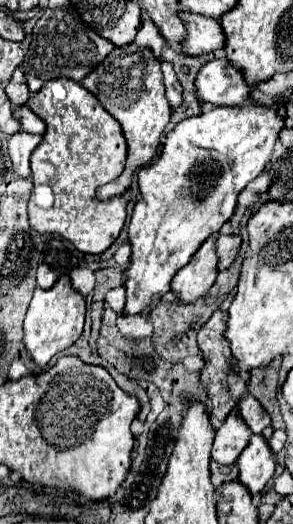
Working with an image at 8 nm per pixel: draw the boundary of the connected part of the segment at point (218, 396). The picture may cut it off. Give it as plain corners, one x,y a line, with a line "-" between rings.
216,309
214,315
208,319
208,323
200,329
198,333
198,347
202,351
202,357
206,361
202,373
200,373
200,383
206,389
208,399
212,401
212,415
226,419
226,415
238,405
240,401
240,393
246,391
246,381
242,381
242,377
230,373
230,365
232,365
232,353
228,347
228,341
224,339
224,329
226,329
226,321
228,321
228,313
222,309

